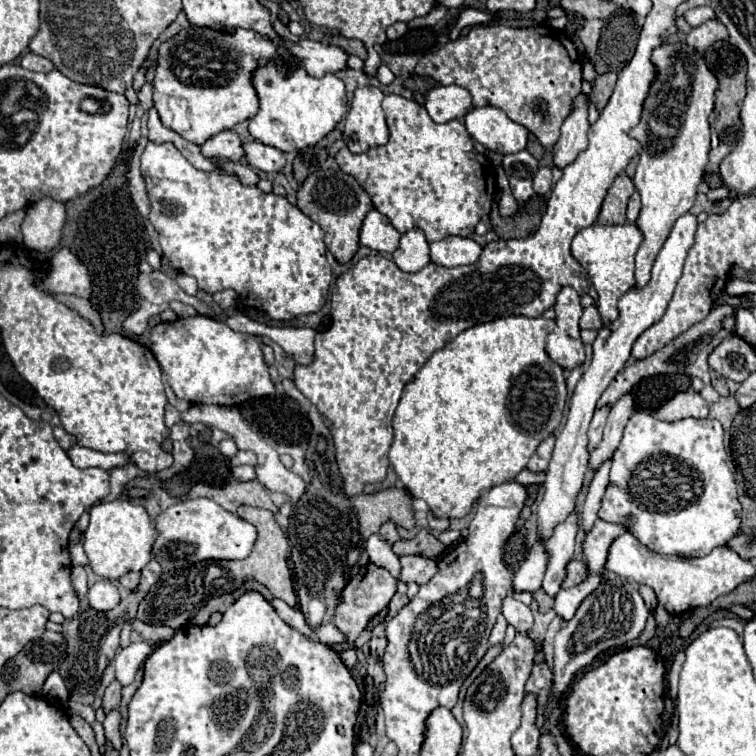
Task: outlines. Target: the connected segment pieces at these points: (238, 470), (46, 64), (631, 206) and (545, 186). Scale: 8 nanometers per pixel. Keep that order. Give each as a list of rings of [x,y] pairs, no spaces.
[[[236,466],[236,468],[232,468],[232,476],[234,476],[236,480],[242,480],[242,482],[254,480],[254,478],[256,478],[254,466]]]
[[[32,52],[24,54],[22,66],[24,66],[26,70],[34,70],[34,72],[50,72],[50,70],[54,70],[54,64],[52,64],[48,58],[38,56],[38,54],[32,54]]]
[[[634,192],[628,202],[628,222],[634,224],[638,220],[638,214],[640,214],[640,194]]]
[[[540,168],[534,176],[534,192],[540,196],[546,196],[552,188],[552,170],[550,168]]]

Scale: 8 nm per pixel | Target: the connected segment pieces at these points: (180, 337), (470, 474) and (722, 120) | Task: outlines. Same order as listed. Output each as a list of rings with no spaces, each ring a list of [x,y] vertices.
[[[194,316],[154,326],[150,330],[150,340],[150,350],[166,374],[170,388],[182,400],[194,404],[238,406],[246,400],[272,396],[276,392],[260,350],[260,340],[252,334],[240,334],[212,318]]]
[[[506,316],[506,318],[498,318],[492,322],[484,322],[484,324],[476,324],[464,332],[460,332],[454,340],[450,340],[440,352],[434,352],[428,362],[416,372],[414,380],[406,386],[404,396],[396,408],[396,416],[394,416],[394,444],[388,452],[390,464],[396,470],[396,474],[400,476],[404,488],[414,496],[414,498],[422,498],[428,502],[430,510],[434,512],[434,516],[438,518],[464,518],[472,504],[478,500],[482,490],[488,490],[496,484],[502,484],[504,480],[512,480],[518,476],[520,470],[526,468],[530,456],[536,452],[538,444],[548,438],[560,424],[564,406],[566,406],[566,378],[564,378],[564,370],[548,356],[546,352],[546,336],[552,332],[552,328],[556,326],[554,320],[548,320],[544,316],[538,318],[528,318],[528,316]]]
[[[716,42],[704,52],[704,60],[708,68],[716,74],[718,78],[718,90],[716,90],[716,100],[718,100],[718,118],[716,118],[716,132],[722,142],[734,144],[742,136],[742,124],[740,124],[740,102],[746,96],[746,60],[744,54],[732,46],[730,42]]]

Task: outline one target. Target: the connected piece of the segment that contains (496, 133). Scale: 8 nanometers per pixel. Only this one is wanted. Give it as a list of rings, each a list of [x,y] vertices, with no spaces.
[[[494,106],[472,108],[464,116],[464,126],[468,134],[488,150],[508,154],[526,148],[528,130],[512,122],[500,108]]]

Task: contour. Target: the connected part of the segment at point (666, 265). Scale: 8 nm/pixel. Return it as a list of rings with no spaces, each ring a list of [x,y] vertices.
[[[684,214],[676,220],[676,224],[672,226],[672,232],[668,234],[662,250],[658,252],[658,256],[654,260],[650,282],[642,288],[638,288],[638,286],[630,288],[620,298],[620,302],[618,302],[620,316],[610,326],[602,328],[598,332],[598,338],[592,342],[592,350],[594,350],[592,362],[590,362],[588,370],[584,372],[584,376],[580,378],[580,382],[576,384],[576,390],[570,398],[570,412],[568,412],[566,424],[564,424],[564,430],[556,438],[556,446],[554,446],[552,460],[548,466],[548,476],[544,482],[546,494],[538,506],[538,536],[550,536],[554,526],[560,524],[576,506],[576,496],[582,488],[582,480],[584,480],[584,474],[588,468],[588,458],[590,458],[588,426],[594,416],[596,402],[602,396],[602,392],[608,388],[608,384],[614,380],[614,376],[630,360],[636,338],[664,316],[664,312],[668,308],[668,300],[672,298],[672,292],[676,288],[676,282],[682,276],[684,258],[686,258],[690,246],[694,244],[694,232],[696,232],[696,216]]]

